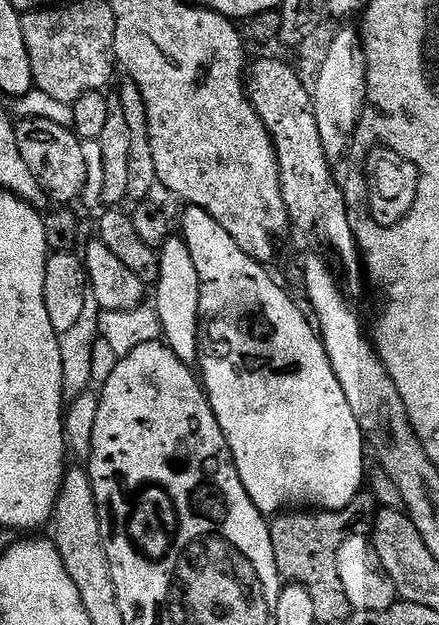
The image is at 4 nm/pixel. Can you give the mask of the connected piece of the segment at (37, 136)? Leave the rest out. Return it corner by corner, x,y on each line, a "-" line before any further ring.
21,118
16,121
17,145
27,170
39,182
42,193
57,204
69,206
80,201
81,191
87,182
87,161
83,159
82,140
72,128
64,128
47,118

